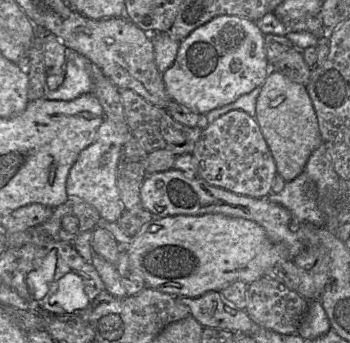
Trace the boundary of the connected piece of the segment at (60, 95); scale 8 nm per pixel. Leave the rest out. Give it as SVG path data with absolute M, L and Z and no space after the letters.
M69 51L63 67L64 81L56 90L47 90L44 98L56 101L71 101L83 94L92 93L91 78L93 63L80 53Z

